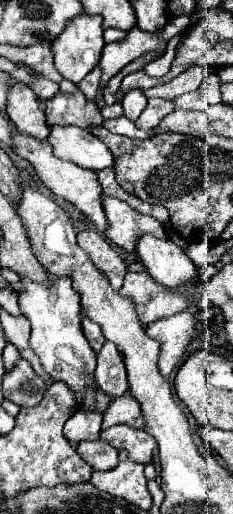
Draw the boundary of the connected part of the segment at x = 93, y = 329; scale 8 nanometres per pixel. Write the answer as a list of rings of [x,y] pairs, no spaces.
[[[82,318],[82,330],[84,330],[84,336],[86,336],[86,340],[90,342],[90,346],[94,348],[94,352],[100,352],[100,348],[102,348],[102,344],[106,342],[104,340],[104,334],[102,334],[102,330],[90,320],[90,318]]]

